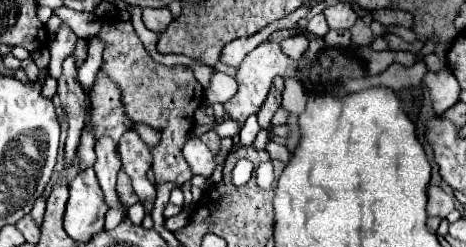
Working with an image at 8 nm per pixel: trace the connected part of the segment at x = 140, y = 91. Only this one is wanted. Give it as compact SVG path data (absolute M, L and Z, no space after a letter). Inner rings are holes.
M104 21L102 29L100 29L100 39L106 43L104 71L120 85L122 101L126 105L128 117L134 123L146 123L146 125L162 131L160 145L152 149L152 157L154 157L152 171L154 171L156 183L160 185L166 181L176 181L176 183L184 185L186 181L192 179L192 171L182 155L182 147L194 125L194 121L192 121L194 111L200 105L204 105L202 85L194 79L194 75L188 67L182 67L182 65L166 67L166 65L156 63L144 49L132 23Z

